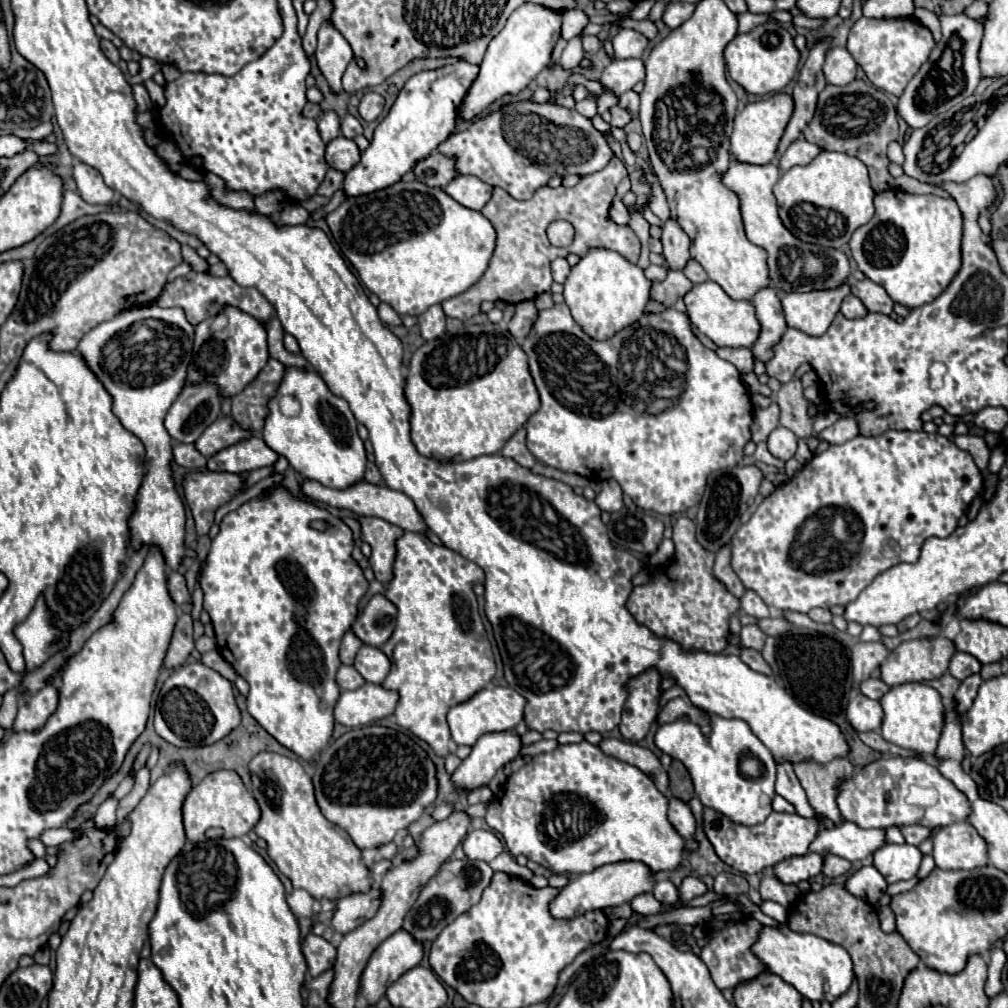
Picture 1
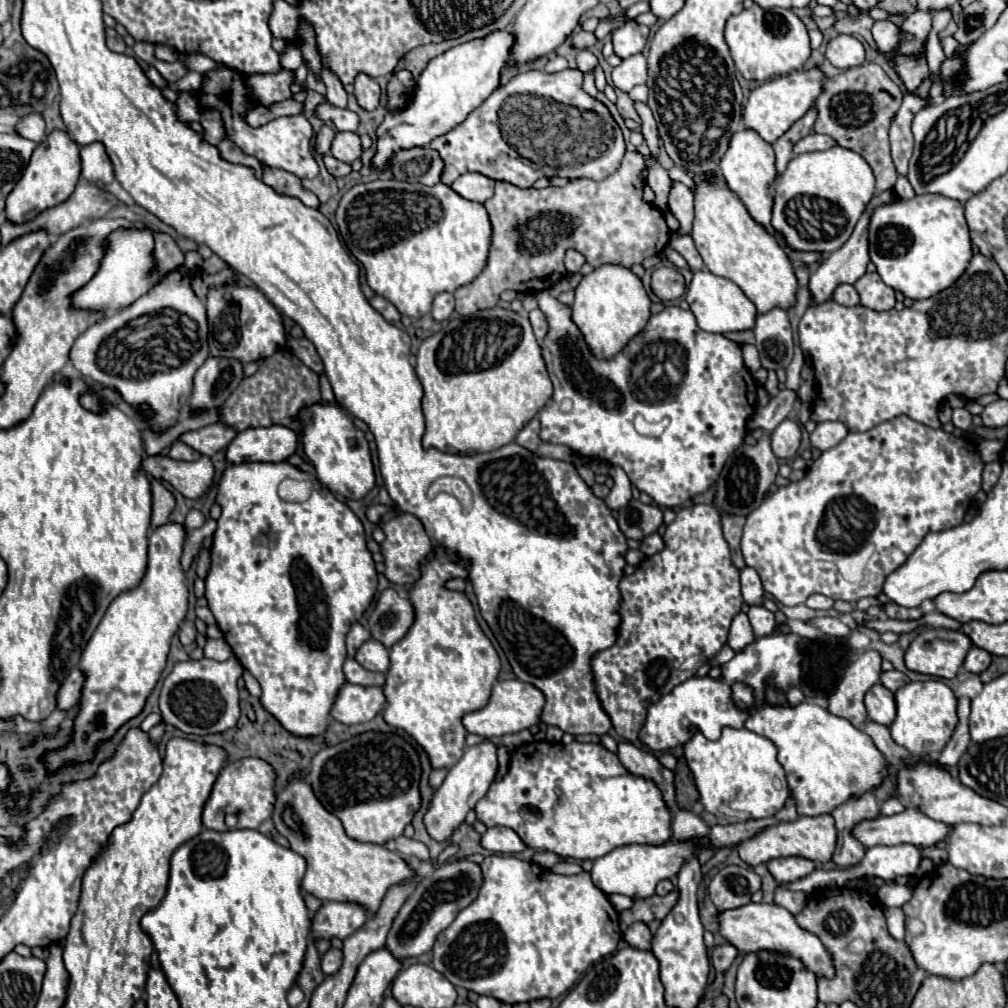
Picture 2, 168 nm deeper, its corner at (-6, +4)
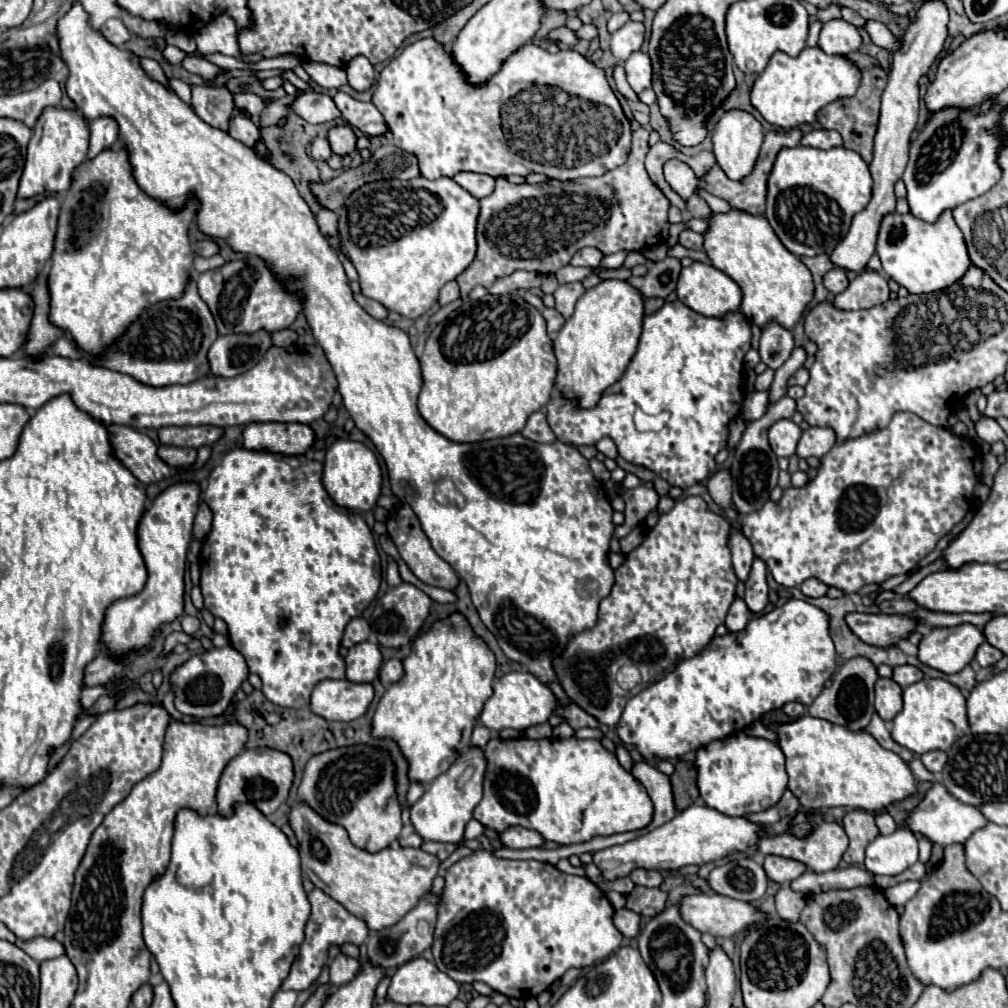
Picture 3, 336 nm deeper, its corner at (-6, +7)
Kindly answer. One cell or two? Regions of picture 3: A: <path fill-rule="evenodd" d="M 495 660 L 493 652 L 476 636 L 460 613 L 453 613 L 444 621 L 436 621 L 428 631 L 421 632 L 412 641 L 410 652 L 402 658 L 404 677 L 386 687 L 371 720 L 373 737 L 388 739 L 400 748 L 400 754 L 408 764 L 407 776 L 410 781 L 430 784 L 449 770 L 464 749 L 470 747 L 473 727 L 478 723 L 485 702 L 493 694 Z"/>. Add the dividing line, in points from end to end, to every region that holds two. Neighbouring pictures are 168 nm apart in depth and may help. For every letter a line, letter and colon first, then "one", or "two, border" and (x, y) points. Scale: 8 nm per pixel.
A: one

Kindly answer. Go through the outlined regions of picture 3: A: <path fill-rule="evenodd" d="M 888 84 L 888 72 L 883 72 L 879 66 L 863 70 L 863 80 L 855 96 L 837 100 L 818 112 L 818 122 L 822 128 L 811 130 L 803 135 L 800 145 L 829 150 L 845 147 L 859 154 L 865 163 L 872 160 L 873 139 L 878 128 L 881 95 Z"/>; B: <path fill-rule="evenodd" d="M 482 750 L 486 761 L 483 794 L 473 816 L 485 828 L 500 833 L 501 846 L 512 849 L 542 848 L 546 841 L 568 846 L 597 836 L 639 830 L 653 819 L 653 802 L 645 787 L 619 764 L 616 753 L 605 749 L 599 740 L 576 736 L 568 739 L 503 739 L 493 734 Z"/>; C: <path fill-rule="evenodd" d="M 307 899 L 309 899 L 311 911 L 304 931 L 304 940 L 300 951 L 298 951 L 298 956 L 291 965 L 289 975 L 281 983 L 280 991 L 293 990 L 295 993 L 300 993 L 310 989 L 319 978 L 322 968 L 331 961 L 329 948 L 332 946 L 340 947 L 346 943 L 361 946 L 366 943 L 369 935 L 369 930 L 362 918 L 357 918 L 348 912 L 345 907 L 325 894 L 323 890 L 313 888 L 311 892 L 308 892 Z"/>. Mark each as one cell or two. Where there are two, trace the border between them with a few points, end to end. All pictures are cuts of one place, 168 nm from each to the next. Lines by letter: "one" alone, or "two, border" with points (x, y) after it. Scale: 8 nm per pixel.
A: two, border (822, 128), (834, 129), (842, 137), (844, 146)
B: two, border (500, 833), (507, 827), (522, 825), (535, 829), (546, 840)
C: one

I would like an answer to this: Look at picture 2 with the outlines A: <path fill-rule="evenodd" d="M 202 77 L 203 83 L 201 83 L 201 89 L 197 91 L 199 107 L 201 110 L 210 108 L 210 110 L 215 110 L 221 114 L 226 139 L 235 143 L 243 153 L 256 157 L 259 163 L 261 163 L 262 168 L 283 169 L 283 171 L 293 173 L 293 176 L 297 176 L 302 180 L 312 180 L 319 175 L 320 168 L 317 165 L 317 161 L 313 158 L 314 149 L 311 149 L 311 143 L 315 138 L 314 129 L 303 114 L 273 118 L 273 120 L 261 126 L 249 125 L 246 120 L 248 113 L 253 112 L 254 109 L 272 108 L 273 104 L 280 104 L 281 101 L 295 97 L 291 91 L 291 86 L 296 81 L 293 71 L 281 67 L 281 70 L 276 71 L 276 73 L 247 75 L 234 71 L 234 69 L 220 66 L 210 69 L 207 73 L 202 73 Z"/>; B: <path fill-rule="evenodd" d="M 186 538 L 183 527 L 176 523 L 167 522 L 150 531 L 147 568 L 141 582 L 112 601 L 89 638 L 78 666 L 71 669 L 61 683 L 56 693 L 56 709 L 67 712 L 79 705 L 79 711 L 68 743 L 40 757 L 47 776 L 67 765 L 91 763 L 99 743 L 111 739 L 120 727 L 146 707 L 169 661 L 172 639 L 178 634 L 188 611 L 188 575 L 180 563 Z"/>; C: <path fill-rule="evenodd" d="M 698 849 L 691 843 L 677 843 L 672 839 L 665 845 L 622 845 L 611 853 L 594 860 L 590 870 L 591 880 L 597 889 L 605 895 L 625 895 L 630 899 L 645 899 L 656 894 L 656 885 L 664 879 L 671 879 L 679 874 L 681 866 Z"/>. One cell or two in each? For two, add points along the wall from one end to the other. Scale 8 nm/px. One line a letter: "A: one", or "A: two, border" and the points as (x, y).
A: one
B: two, border (78, 666), (83, 676), (80, 696), (77, 701), (78, 704)
C: one

